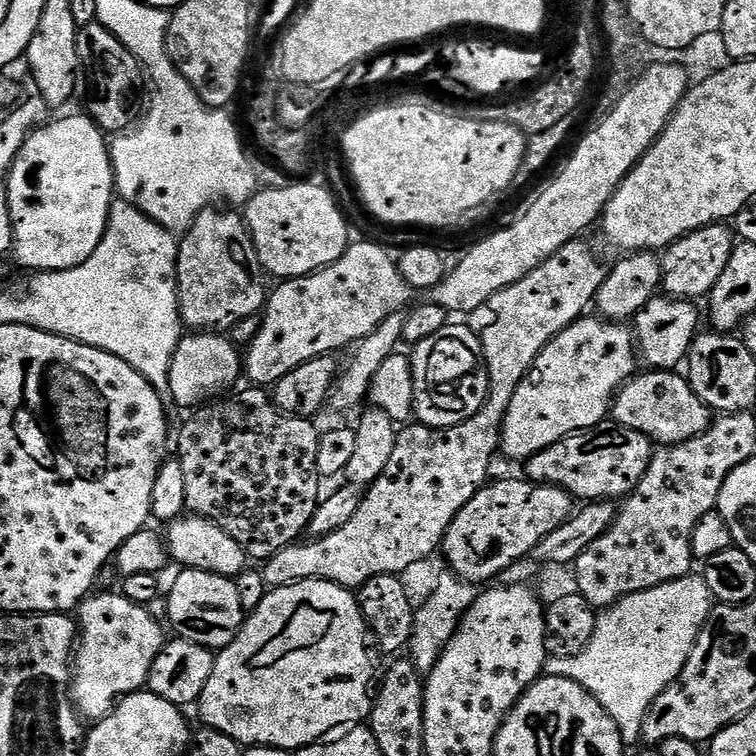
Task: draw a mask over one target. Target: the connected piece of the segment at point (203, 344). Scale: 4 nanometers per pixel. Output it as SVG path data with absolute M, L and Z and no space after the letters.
M208 330L192 332L181 337L175 350L166 390L180 407L194 410L211 401L216 395L227 391L226 388L232 385L239 375L241 376L242 369L241 351L229 337Z

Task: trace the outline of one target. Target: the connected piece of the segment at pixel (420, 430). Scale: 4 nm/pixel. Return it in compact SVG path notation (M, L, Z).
M584 238L571 240L550 254L546 262L534 266L530 274L518 278L518 282L498 290L488 299L486 308L492 311L492 321L485 326L484 332L479 333L484 362L488 366L488 397L484 399L478 414L449 428L431 428L419 422L401 427L394 442L394 454L386 470L382 470L382 474L365 491L358 514L354 514L346 526L330 534L316 539L308 538L278 550L278 554L271 556L262 568L264 582L269 589L294 584L297 580L329 580L332 584L341 584L343 588L358 590L370 578L404 574L407 568L422 563L427 556L435 552L437 555L450 522L454 522L456 515L467 506L470 498L485 487L489 479L487 476L492 468L492 459L496 452L498 456L501 447L500 431L504 429L506 410L510 410L510 398L514 398L522 378L532 369L541 350L559 332L581 319L593 307L602 282L608 277L609 269L600 265L595 250L586 241Z

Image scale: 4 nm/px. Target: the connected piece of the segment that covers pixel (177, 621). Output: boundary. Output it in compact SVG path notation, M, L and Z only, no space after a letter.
M184 568L181 573L173 582L172 589L167 589L166 592L167 623L176 627L175 635L181 640L198 642L198 646L206 646L213 650L230 646L246 619L242 602L238 602L235 579L213 572L203 572L197 568Z

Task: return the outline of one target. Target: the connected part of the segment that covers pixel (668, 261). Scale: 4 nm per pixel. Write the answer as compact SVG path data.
M724 222L708 224L675 240L662 252L660 279L663 291L669 296L693 302L699 301L699 296L707 297L718 278L722 278L722 270L726 270L726 262L730 262L733 247L733 229Z

